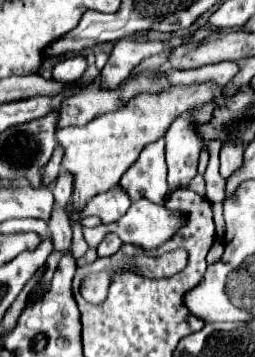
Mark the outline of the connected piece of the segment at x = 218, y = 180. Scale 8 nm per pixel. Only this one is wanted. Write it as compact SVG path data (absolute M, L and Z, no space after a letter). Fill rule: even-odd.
M214 141L209 145L208 153L210 153L210 163L208 169L204 173L204 181L206 181L206 199L210 199L212 203L222 203L224 201L224 177L218 171L218 151L220 151L220 142Z

